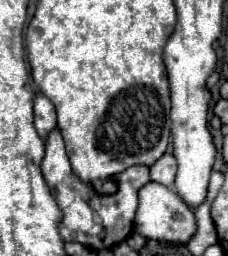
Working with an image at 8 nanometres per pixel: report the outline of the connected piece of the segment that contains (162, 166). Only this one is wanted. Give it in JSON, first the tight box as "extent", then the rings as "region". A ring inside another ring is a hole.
{"extent":[150,153,178,187],"region":[[[164,153],[164,155],[150,167],[150,179],[156,181],[156,183],[162,183],[162,185],[166,185],[166,187],[172,187],[172,185],[174,185],[174,179],[176,179],[176,169],[178,169],[176,157],[170,155],[170,153]]]}

